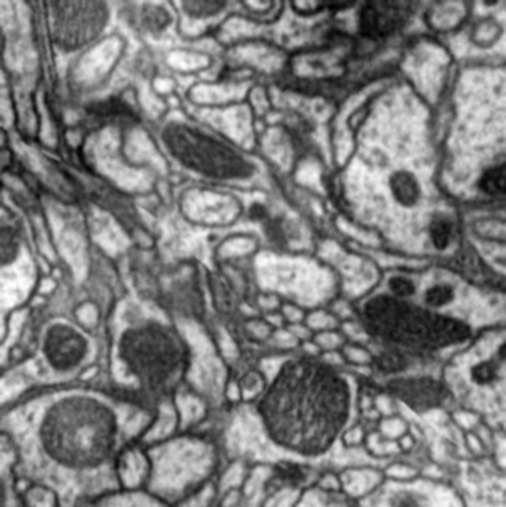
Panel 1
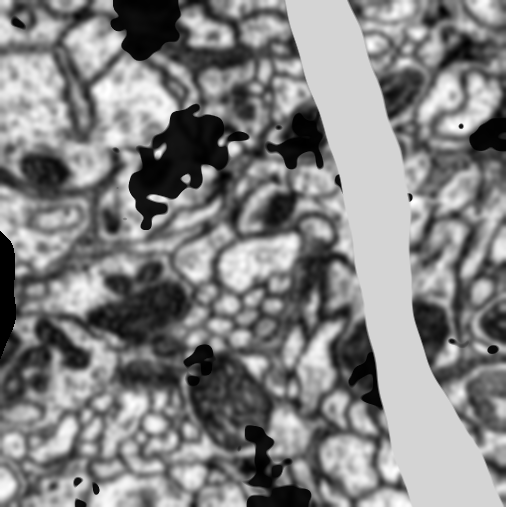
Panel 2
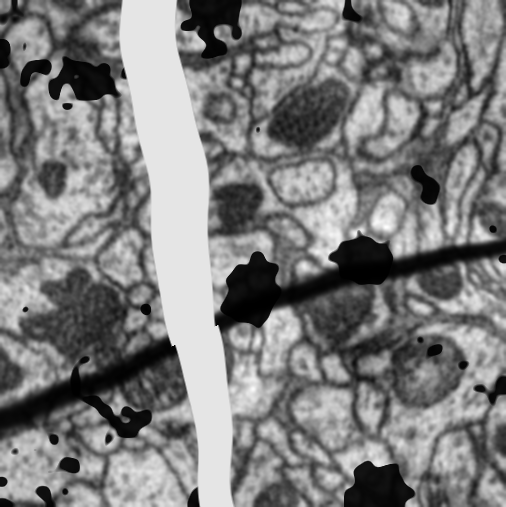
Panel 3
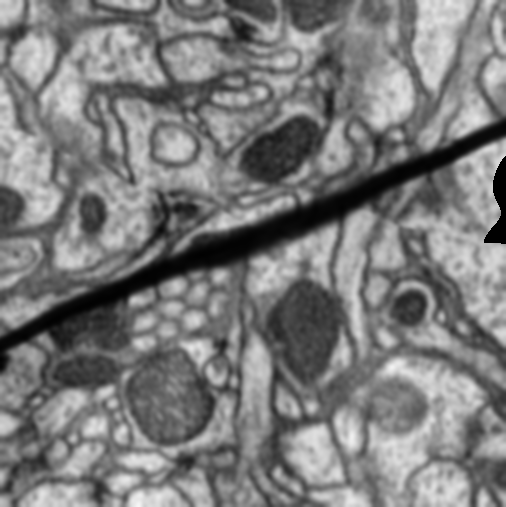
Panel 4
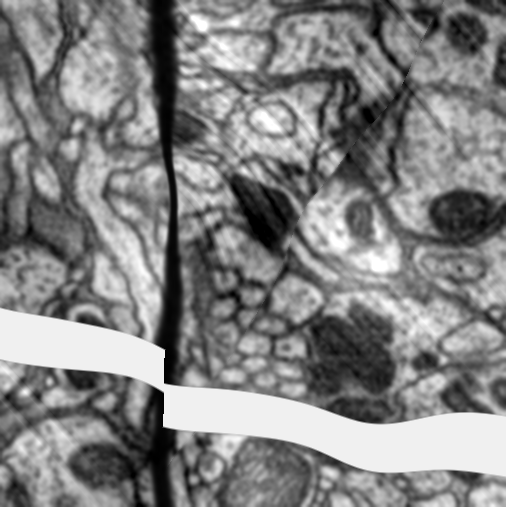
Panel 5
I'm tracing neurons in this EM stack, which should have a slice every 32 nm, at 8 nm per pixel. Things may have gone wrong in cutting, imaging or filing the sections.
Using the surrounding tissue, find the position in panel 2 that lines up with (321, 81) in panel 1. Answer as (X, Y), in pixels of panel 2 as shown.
(212, 52)

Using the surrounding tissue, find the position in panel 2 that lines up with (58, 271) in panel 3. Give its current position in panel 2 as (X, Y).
(131, 266)

